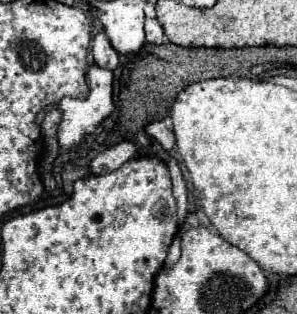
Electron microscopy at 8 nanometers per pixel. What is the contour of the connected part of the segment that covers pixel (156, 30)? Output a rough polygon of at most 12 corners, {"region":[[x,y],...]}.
{"region":[[155,18],[145,20],[149,44],[163,44],[163,28]]}

